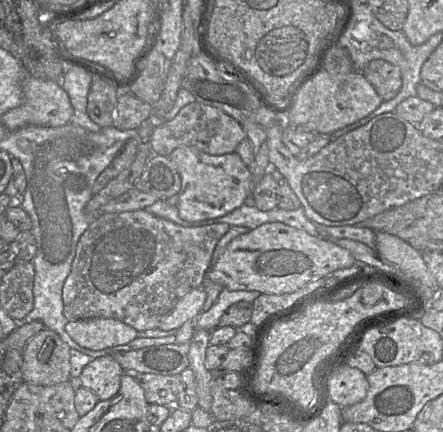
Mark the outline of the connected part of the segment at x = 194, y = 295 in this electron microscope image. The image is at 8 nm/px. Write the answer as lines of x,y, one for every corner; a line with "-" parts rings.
202,286
190,290
162,317
158,328
163,331
178,330
186,321
195,320
202,311
206,296

